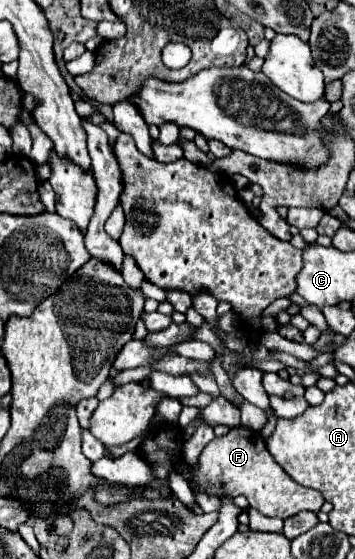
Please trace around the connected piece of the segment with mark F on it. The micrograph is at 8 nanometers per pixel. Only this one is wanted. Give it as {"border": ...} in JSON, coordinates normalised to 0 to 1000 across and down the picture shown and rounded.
{"border":[[[687,762],[654,766],[637,780],[603,784],[563,812],[558,830],[535,834],[535,873],[569,873],[586,887],[608,891],[665,891],[687,884],[704,898],[704,909],[727,912],[744,923],[783,923],[794,930],[879,912],[896,916],[913,902],[913,891],[896,877],[845,869],[828,855],[806,848],[794,834],[755,812],[744,784],[732,773],[699,769]]]}

